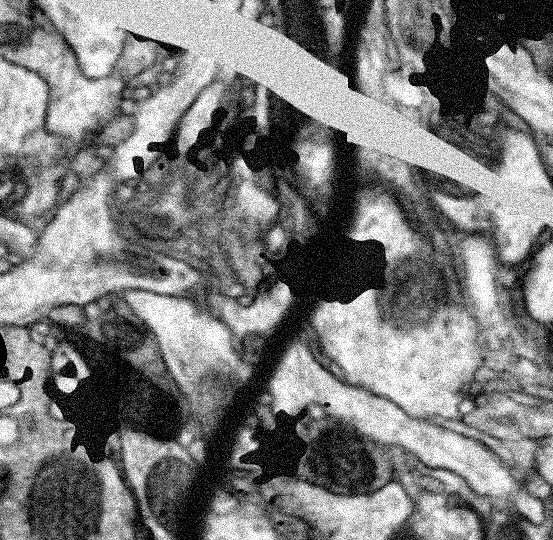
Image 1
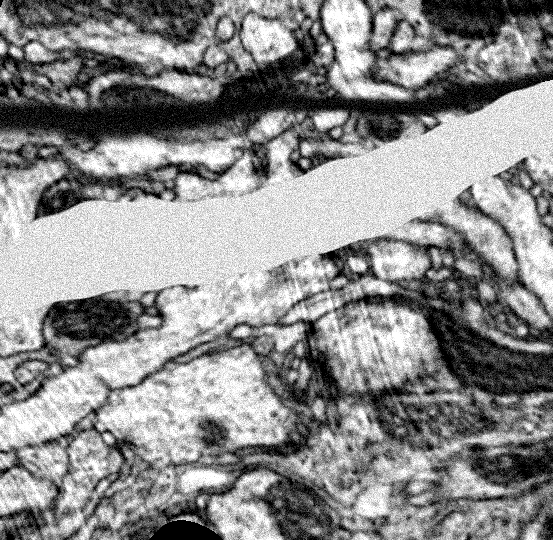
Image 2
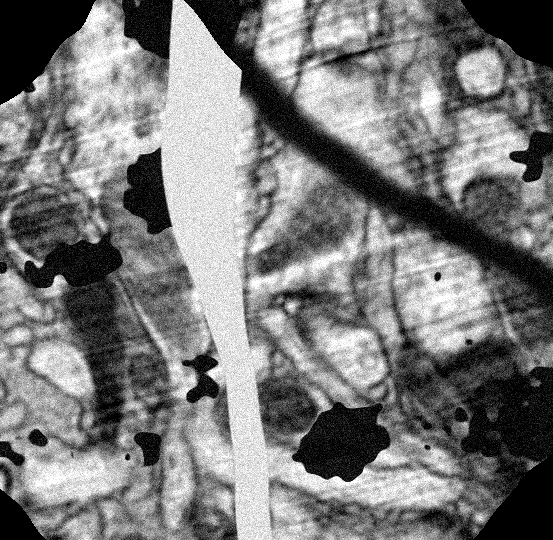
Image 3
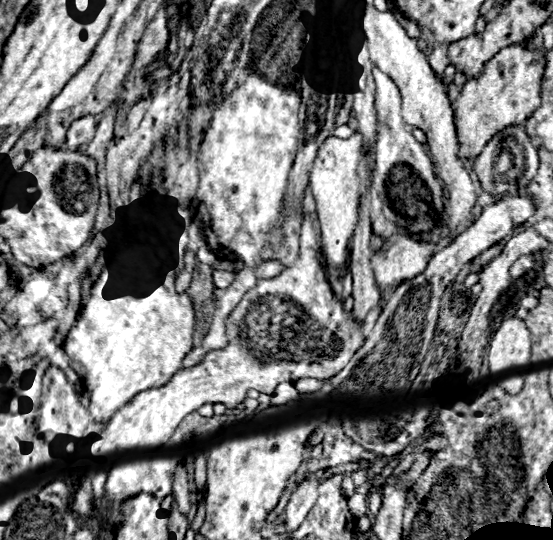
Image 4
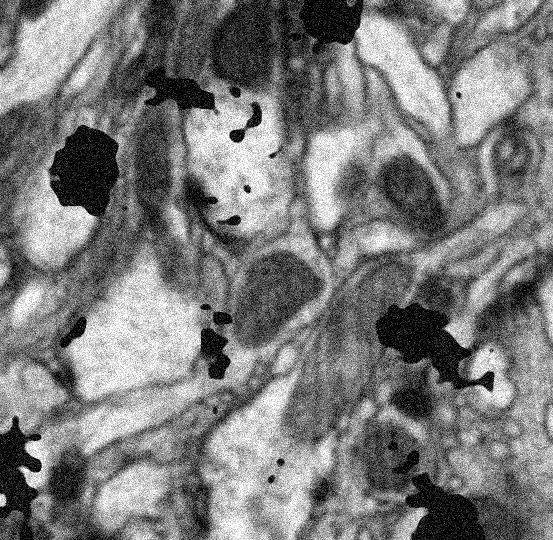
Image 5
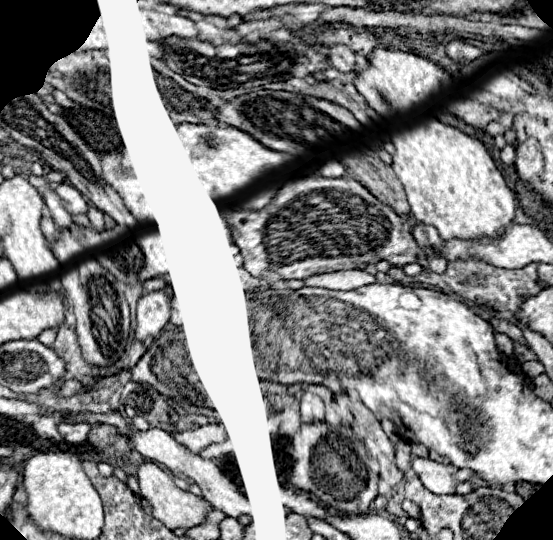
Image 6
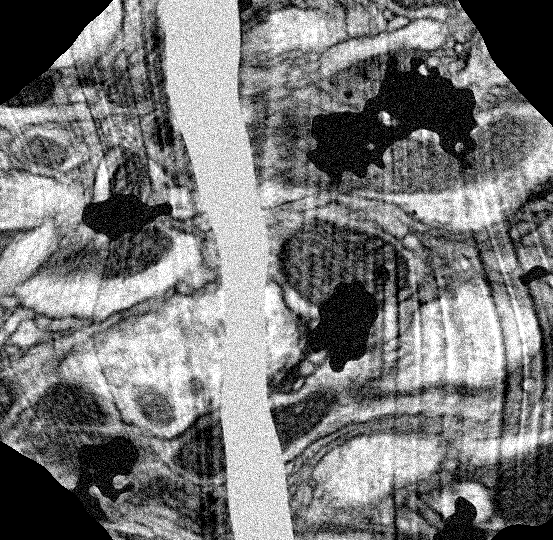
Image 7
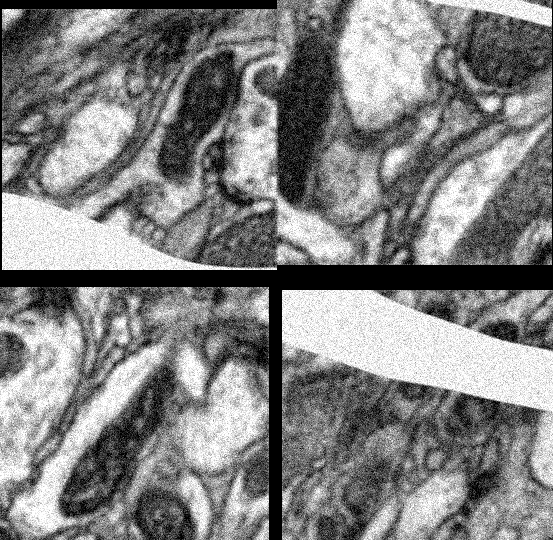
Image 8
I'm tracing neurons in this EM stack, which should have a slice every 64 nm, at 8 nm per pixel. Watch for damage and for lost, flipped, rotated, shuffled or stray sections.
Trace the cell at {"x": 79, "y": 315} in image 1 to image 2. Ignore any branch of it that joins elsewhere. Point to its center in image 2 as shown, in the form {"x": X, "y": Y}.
{"x": 324, "y": 55}

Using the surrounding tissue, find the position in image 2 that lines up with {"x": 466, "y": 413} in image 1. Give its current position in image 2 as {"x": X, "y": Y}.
{"x": 101, "y": 435}

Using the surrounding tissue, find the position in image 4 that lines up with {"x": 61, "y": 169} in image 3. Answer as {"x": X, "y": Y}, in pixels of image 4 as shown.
{"x": 326, "y": 432}

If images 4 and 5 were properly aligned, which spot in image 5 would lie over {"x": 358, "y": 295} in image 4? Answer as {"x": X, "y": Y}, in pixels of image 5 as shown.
{"x": 342, "y": 248}

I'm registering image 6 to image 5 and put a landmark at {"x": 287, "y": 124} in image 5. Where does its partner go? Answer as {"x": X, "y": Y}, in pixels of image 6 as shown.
{"x": 127, "y": 205}

